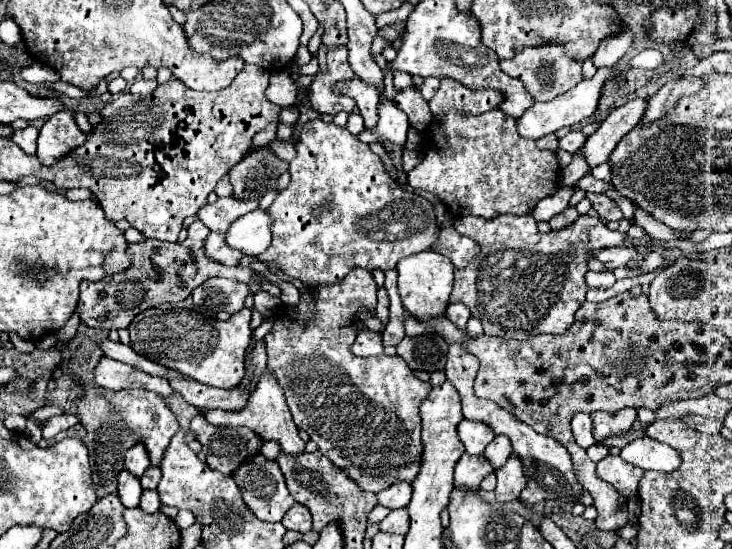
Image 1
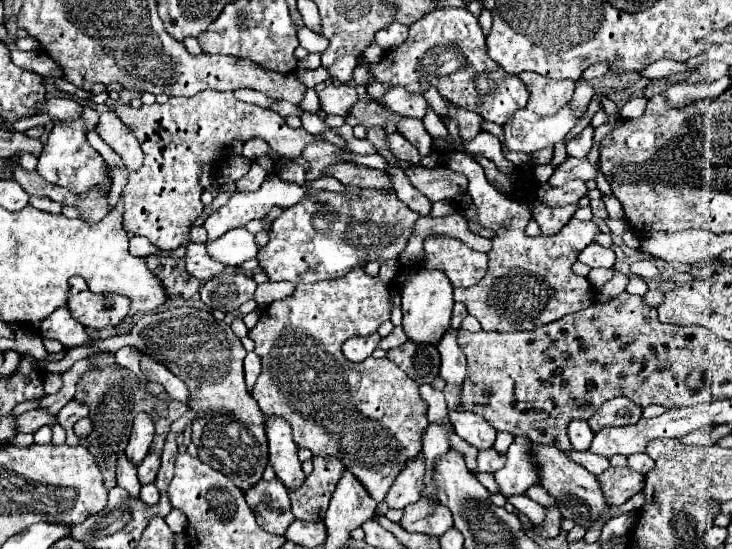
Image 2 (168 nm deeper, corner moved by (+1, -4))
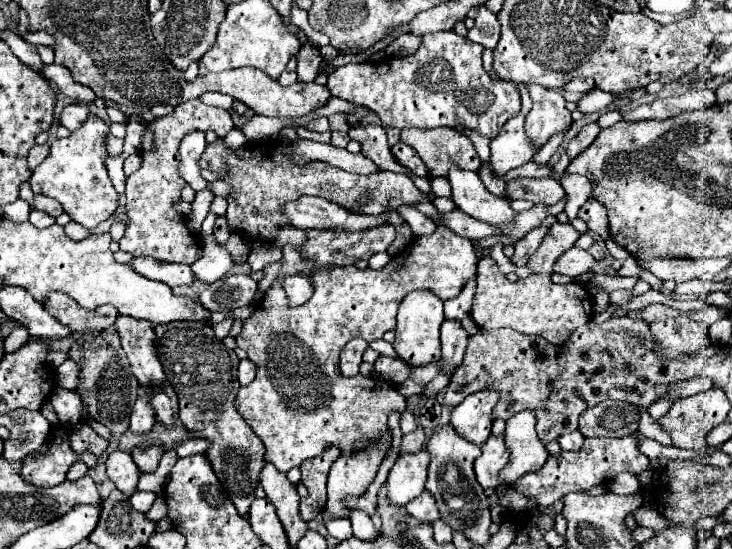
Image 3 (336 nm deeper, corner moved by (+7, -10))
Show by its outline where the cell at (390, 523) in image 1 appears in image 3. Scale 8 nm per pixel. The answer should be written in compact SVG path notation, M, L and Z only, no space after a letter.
M424 490L420 496L416 496L414 500L410 500L406 504L406 510L410 516L422 520L422 522L434 522L436 518L440 518L438 508L436 508L436 500L432 498L432 494L428 490Z

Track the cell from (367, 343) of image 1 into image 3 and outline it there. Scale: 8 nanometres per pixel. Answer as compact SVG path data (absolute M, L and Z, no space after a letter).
M354 338L344 346L344 350L340 354L340 364L338 364L338 368L344 376L358 374L358 366L362 364L362 354L366 348L368 348L368 342L362 338Z

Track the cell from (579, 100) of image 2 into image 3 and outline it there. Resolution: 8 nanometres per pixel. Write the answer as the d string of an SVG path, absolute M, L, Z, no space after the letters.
M556 134L546 146L542 146L536 154L534 154L534 162L536 164L546 164L550 158L552 158L552 154L558 150L558 146L560 146L560 142L562 142L562 138L564 138L564 134Z

